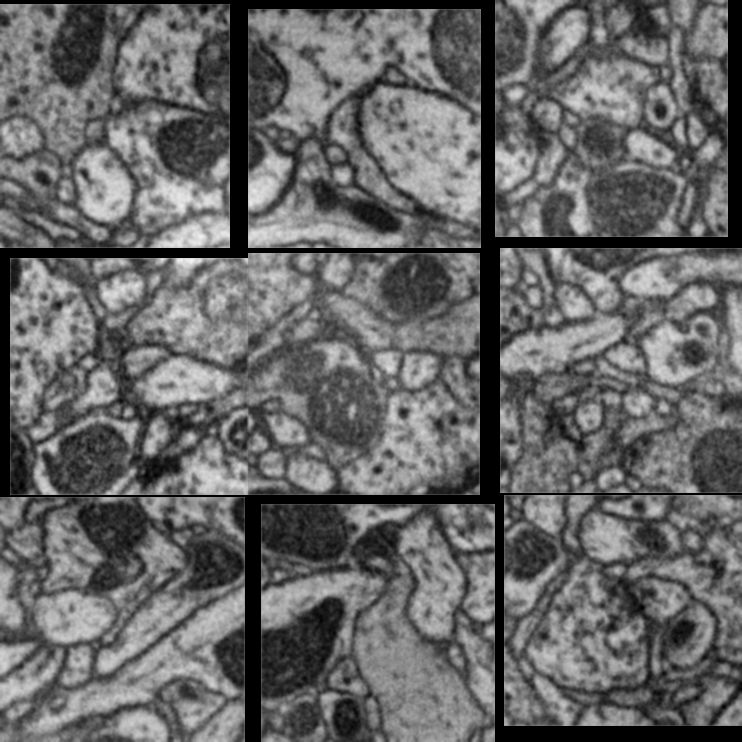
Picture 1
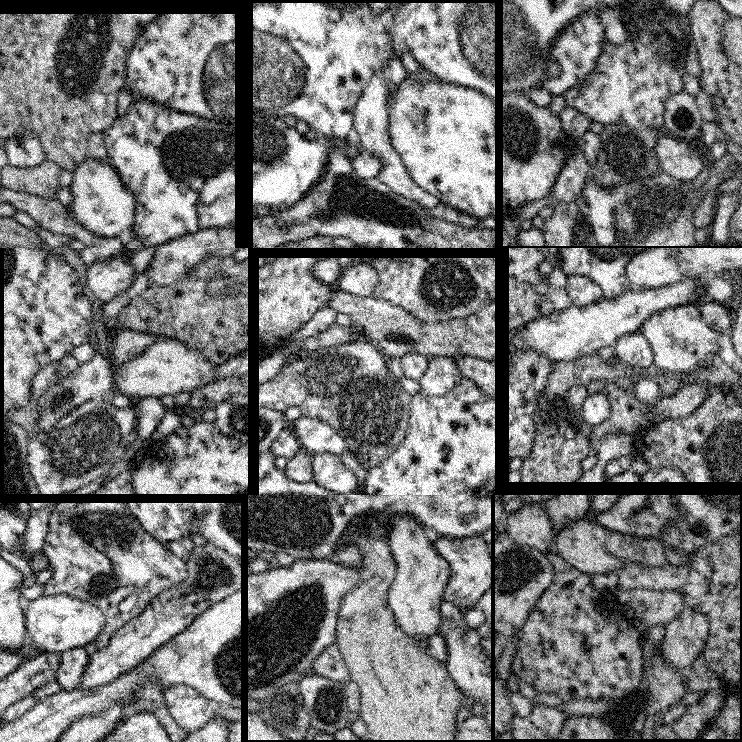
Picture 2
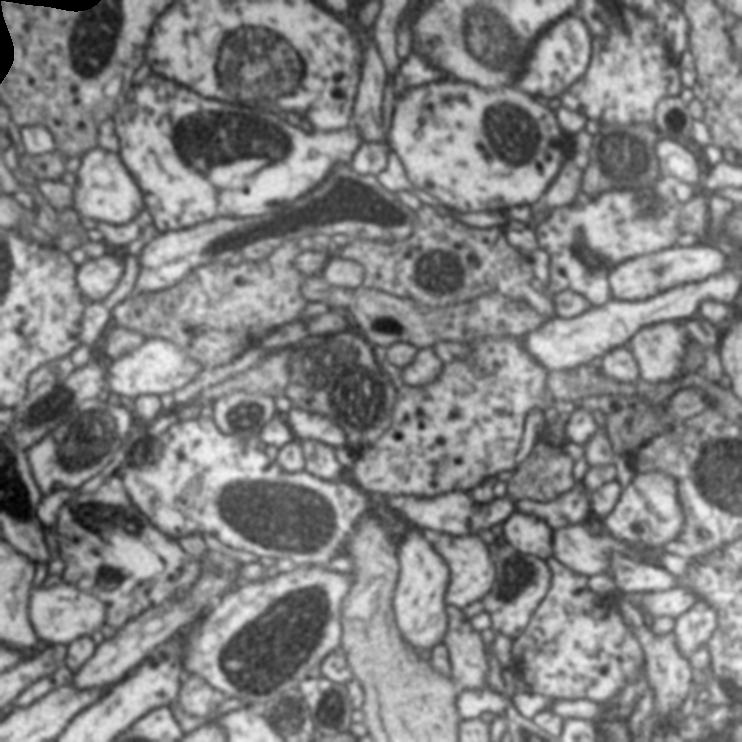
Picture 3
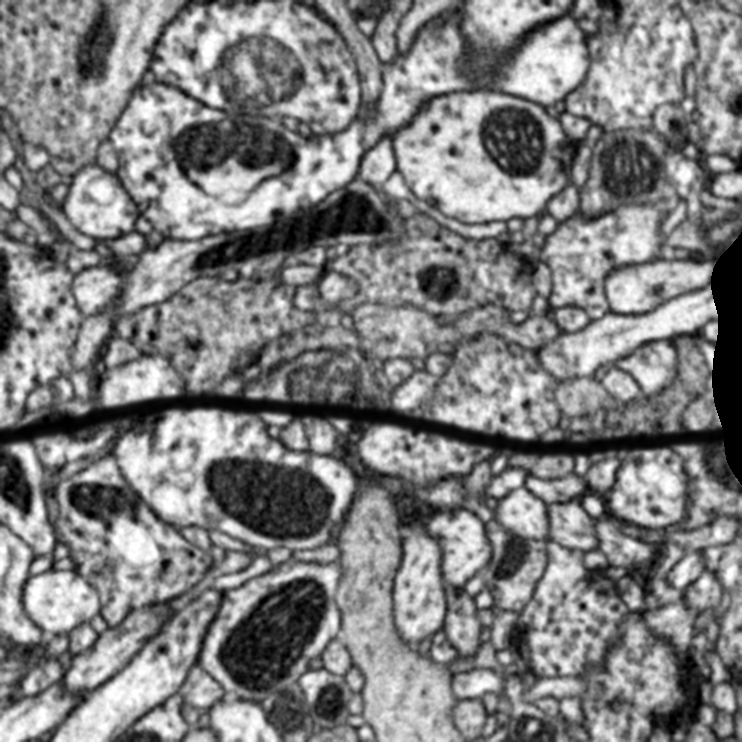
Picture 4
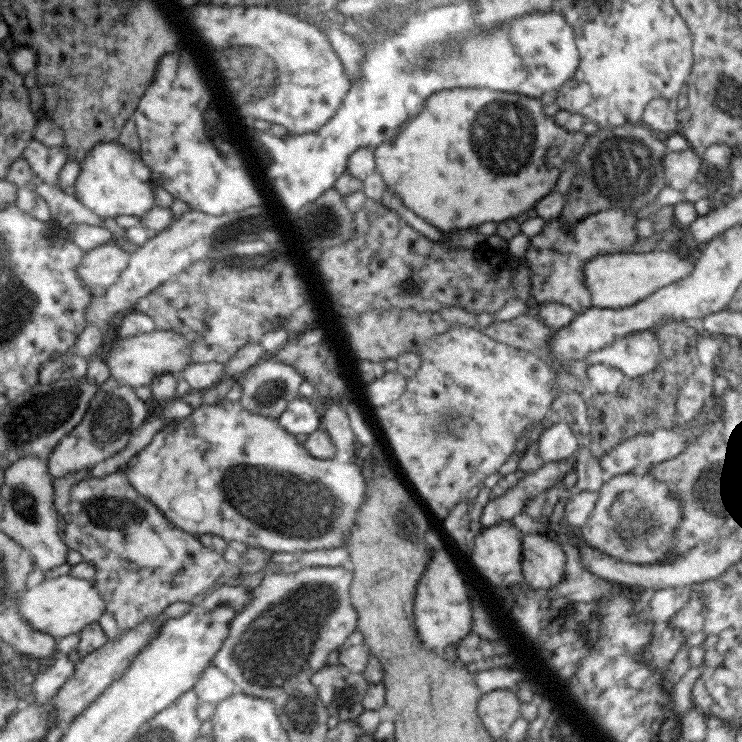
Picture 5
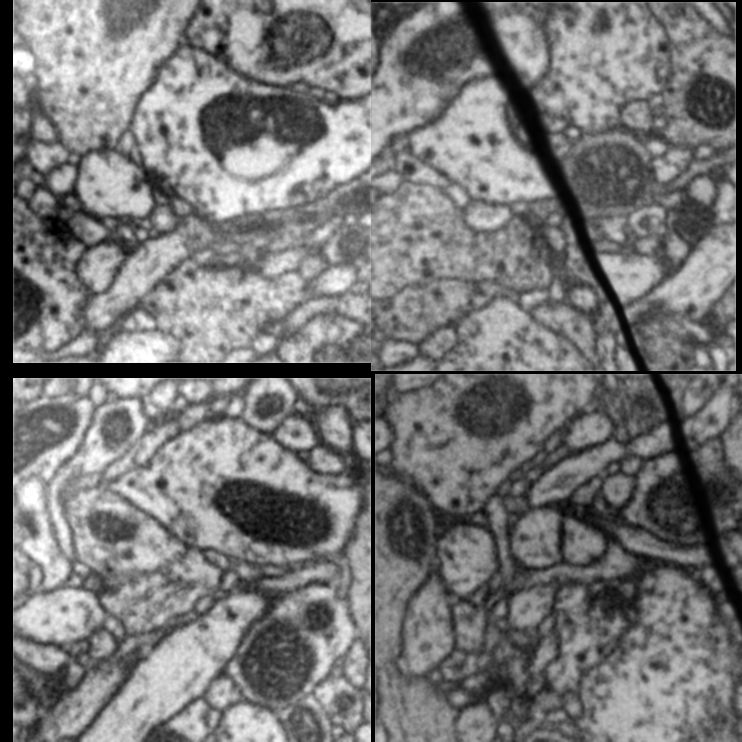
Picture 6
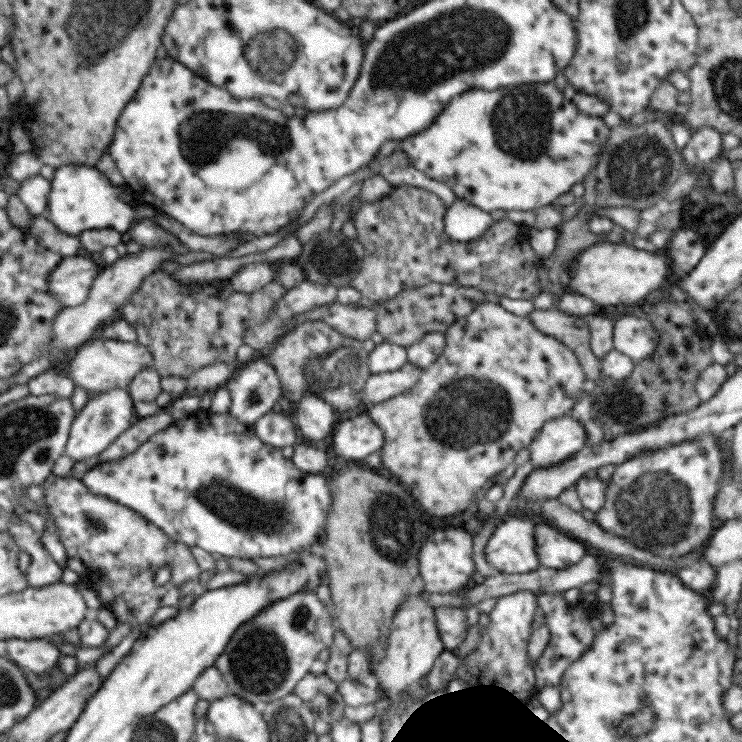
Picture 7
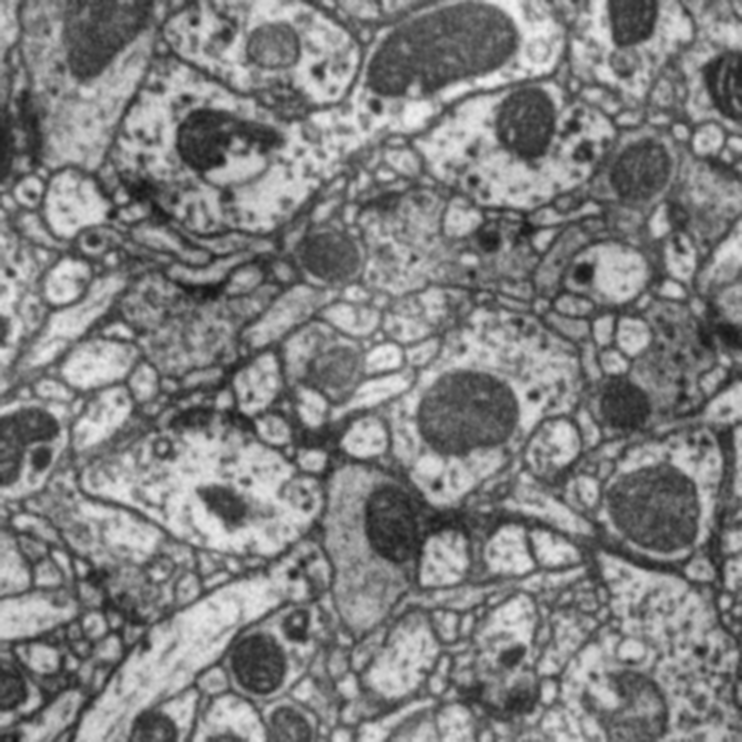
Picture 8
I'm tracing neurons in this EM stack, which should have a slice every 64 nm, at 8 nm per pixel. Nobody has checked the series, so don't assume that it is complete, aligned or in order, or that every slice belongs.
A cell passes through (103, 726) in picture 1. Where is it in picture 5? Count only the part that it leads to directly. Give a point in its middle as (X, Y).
(161, 740)

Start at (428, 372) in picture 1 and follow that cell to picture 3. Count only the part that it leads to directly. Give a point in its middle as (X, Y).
(427, 367)

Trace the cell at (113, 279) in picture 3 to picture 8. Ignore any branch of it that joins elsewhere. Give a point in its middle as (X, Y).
(64, 284)

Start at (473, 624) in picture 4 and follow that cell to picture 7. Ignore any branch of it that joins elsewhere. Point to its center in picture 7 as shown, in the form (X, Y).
(452, 622)

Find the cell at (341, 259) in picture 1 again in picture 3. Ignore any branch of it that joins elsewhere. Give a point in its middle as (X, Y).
(339, 272)

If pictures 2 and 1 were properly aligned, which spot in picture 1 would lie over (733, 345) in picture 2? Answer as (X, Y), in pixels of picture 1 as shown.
(724, 357)

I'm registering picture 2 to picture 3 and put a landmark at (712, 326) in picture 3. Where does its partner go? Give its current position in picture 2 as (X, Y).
(726, 312)

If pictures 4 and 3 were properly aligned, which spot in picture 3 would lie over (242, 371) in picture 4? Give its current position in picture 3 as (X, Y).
(242, 353)

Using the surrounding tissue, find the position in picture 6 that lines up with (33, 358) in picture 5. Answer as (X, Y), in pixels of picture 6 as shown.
(39, 354)

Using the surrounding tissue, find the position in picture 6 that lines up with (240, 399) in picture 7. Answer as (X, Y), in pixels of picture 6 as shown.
(258, 403)

